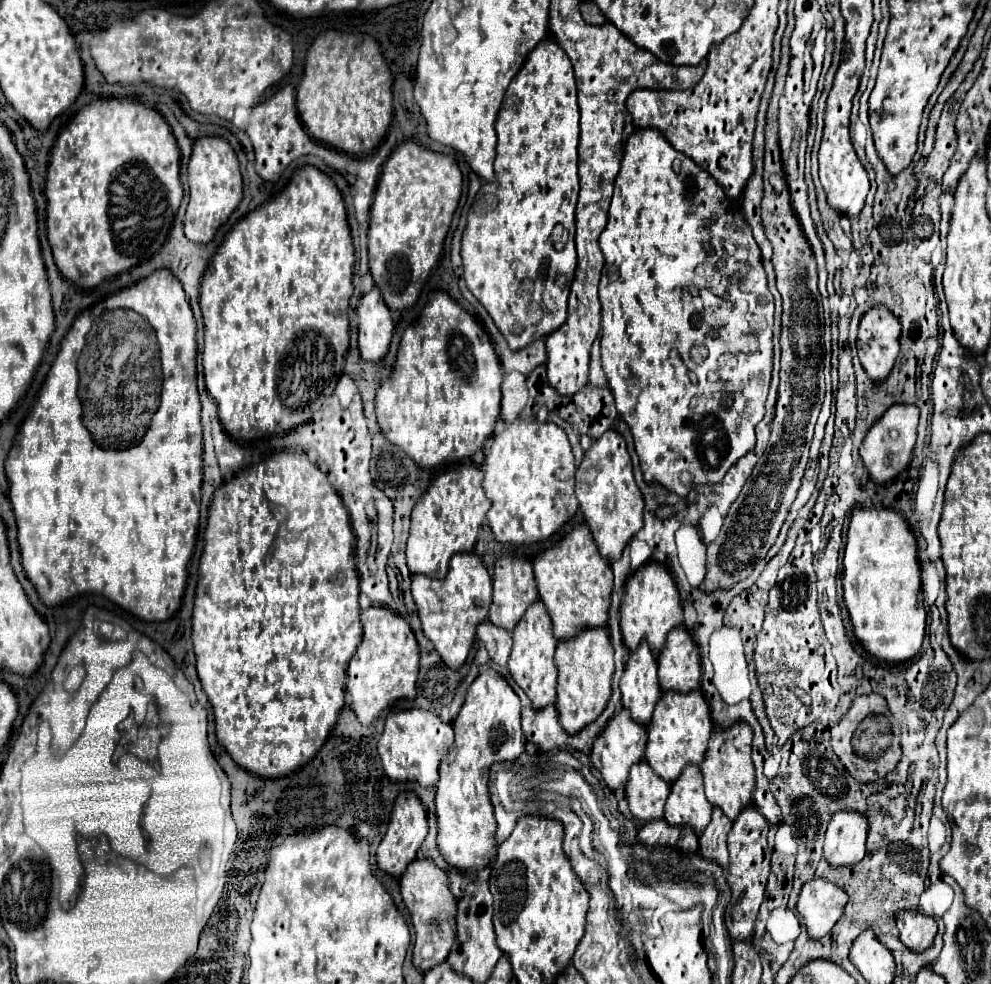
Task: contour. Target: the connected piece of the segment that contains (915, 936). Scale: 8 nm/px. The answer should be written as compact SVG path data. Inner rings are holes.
M900 910L898 930L900 930L900 940L912 952L924 952L932 944L938 926L932 916L926 916L920 910Z

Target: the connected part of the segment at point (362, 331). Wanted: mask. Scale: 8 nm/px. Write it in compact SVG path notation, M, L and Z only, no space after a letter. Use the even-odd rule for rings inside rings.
M374 286L368 294L360 298L358 318L360 318L358 326L360 356L376 364L376 360L382 360L388 354L390 340L394 334L392 314L384 304L378 286Z

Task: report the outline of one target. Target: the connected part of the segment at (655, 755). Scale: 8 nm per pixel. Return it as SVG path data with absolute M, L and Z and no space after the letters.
M700 690L688 694L664 692L654 708L652 722L648 724L646 764L666 782L676 782L676 778L688 764L700 766L704 762L704 752L708 750L712 730L714 726L710 718L710 708Z

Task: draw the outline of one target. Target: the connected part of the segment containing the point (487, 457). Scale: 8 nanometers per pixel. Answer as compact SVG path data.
M514 420L484 446L484 492L492 502L488 524L496 542L530 546L560 532L578 512L574 494L574 454L566 432L552 424Z

